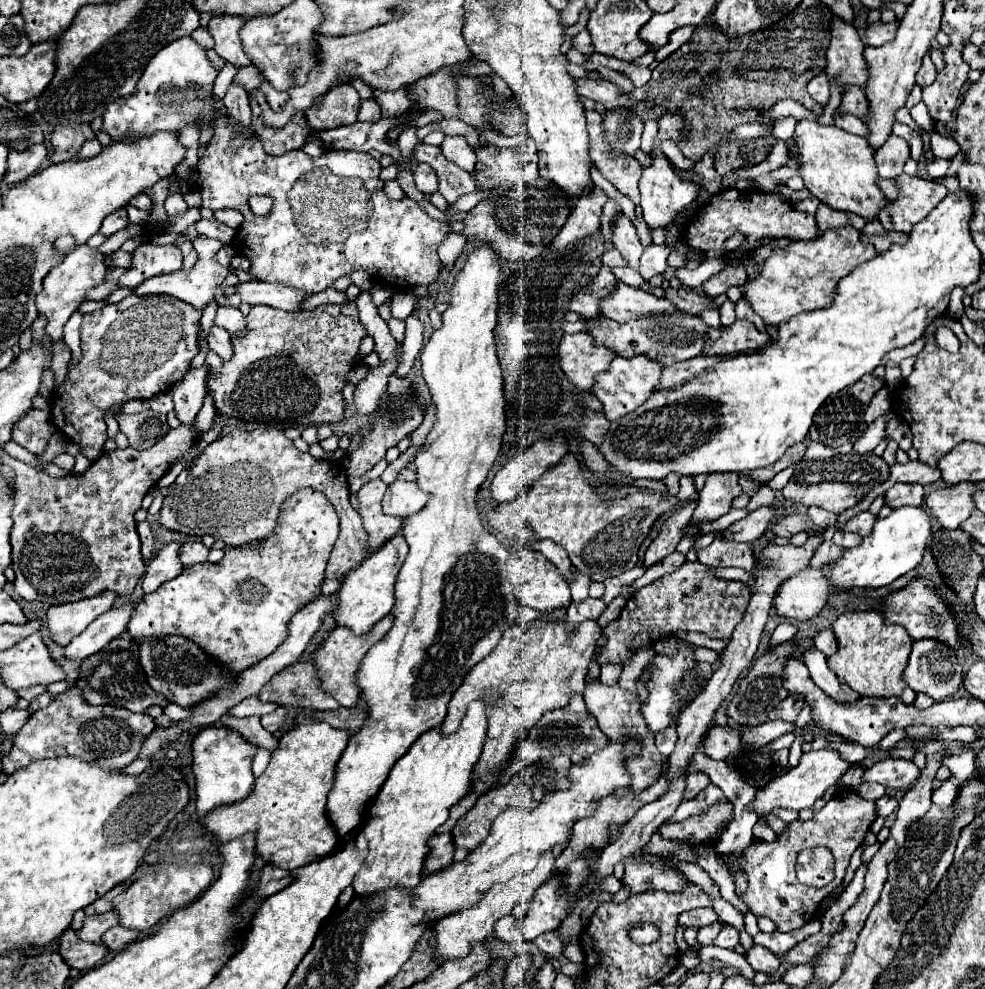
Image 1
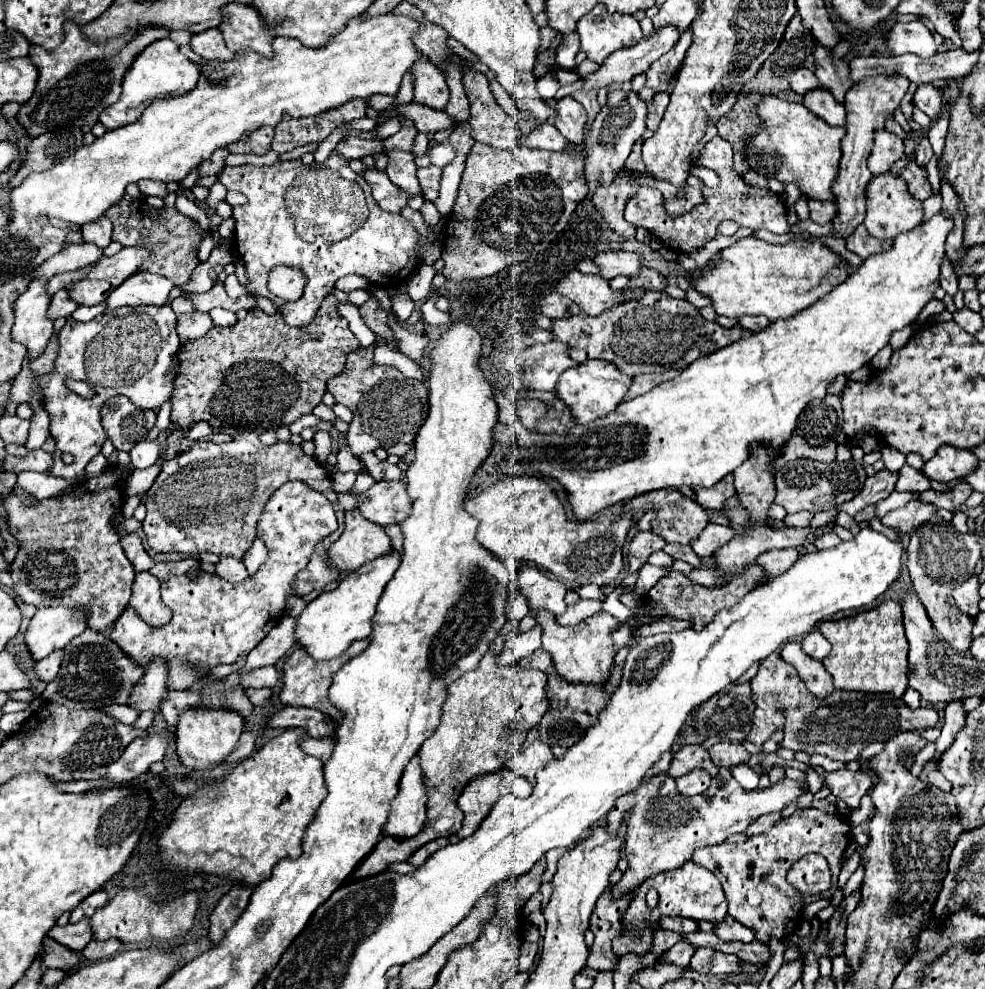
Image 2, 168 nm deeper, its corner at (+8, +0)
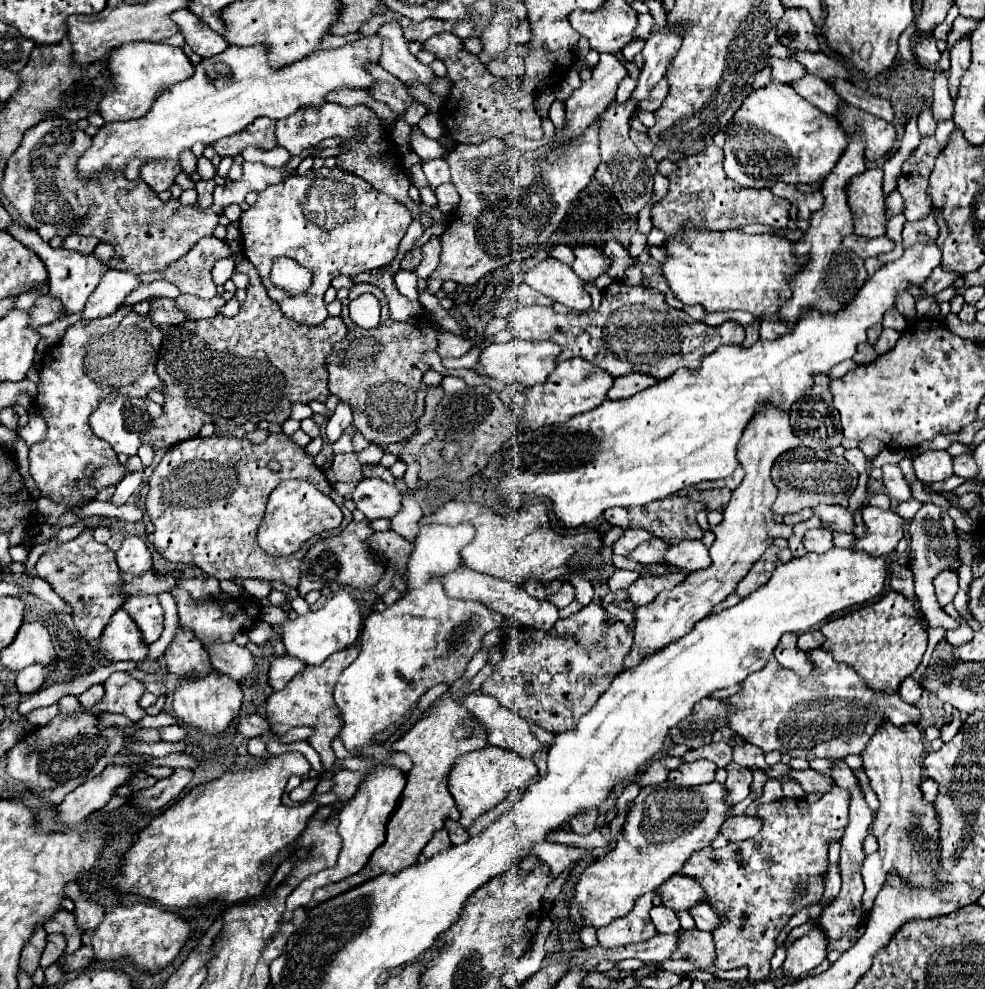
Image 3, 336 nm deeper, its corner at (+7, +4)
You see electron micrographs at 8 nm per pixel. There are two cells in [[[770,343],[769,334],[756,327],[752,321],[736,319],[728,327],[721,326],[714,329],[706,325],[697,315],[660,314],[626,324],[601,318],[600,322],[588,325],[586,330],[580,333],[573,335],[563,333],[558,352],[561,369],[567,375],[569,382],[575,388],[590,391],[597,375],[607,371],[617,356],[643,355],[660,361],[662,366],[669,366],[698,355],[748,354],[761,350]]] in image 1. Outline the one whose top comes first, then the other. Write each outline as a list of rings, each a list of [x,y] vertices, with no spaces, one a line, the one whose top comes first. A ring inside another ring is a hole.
[[[660,314],[640,318],[626,324],[616,323],[612,319],[601,318],[600,322],[587,326],[586,331],[593,336],[595,344],[605,346],[621,357],[643,355],[669,366],[699,356],[728,356],[730,354],[748,354],[761,350],[771,343],[766,331],[760,330],[752,321],[736,319],[728,327],[714,329],[705,324],[697,315]]]
[[[585,331],[573,335],[562,334],[558,345],[560,365],[575,388],[590,391],[597,375],[611,366],[618,353],[595,344],[593,336]]]

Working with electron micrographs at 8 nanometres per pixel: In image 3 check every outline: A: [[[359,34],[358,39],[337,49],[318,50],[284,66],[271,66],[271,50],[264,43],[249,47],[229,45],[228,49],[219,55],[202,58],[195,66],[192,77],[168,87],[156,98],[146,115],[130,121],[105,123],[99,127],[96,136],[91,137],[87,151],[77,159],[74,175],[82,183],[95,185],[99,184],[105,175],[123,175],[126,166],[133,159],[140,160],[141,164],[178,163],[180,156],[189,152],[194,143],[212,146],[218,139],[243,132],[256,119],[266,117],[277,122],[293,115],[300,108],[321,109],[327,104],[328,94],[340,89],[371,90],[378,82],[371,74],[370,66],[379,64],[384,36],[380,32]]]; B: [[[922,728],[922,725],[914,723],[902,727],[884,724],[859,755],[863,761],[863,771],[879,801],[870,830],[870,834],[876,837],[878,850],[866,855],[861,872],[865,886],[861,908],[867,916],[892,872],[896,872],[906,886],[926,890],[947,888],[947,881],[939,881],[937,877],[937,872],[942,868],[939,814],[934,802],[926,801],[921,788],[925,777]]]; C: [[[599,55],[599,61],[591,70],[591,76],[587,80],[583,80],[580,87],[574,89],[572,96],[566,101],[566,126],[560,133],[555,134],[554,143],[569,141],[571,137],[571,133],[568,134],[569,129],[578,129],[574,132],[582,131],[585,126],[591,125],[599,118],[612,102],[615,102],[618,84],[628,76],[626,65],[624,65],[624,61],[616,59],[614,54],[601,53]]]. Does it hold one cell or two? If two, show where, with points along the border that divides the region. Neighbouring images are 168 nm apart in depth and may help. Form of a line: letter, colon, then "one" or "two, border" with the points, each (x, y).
A: one
B: one
C: one

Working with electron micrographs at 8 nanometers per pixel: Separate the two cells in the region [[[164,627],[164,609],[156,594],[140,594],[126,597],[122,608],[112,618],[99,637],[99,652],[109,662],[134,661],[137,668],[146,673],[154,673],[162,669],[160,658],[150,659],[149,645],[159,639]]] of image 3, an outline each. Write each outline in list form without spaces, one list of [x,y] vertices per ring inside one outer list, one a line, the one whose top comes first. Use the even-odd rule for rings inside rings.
[[[140,594],[126,597],[122,608],[134,619],[148,646],[159,639],[164,627],[164,609],[158,595]]]
[[[123,608],[118,609],[99,637],[99,652],[109,662],[134,661],[146,673],[162,669],[160,658],[150,659],[149,647],[134,619]]]

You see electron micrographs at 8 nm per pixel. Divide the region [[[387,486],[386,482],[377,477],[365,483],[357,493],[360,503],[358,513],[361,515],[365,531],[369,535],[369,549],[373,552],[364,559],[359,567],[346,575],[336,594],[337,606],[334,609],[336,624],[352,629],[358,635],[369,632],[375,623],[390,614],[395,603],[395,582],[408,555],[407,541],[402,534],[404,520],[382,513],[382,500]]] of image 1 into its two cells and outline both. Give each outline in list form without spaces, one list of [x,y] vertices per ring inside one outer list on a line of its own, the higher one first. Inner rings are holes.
[[[377,477],[365,483],[357,493],[360,503],[358,513],[369,535],[368,545],[372,551],[378,550],[391,537],[402,532],[402,518],[382,513],[382,500],[387,486],[386,482]]]
[[[400,532],[386,541],[378,550],[374,550],[359,567],[350,571],[336,594],[337,606],[334,609],[336,624],[352,629],[354,633],[362,635],[369,632],[371,627],[378,623],[381,618],[390,614],[395,603],[395,582],[407,555],[407,541]]]

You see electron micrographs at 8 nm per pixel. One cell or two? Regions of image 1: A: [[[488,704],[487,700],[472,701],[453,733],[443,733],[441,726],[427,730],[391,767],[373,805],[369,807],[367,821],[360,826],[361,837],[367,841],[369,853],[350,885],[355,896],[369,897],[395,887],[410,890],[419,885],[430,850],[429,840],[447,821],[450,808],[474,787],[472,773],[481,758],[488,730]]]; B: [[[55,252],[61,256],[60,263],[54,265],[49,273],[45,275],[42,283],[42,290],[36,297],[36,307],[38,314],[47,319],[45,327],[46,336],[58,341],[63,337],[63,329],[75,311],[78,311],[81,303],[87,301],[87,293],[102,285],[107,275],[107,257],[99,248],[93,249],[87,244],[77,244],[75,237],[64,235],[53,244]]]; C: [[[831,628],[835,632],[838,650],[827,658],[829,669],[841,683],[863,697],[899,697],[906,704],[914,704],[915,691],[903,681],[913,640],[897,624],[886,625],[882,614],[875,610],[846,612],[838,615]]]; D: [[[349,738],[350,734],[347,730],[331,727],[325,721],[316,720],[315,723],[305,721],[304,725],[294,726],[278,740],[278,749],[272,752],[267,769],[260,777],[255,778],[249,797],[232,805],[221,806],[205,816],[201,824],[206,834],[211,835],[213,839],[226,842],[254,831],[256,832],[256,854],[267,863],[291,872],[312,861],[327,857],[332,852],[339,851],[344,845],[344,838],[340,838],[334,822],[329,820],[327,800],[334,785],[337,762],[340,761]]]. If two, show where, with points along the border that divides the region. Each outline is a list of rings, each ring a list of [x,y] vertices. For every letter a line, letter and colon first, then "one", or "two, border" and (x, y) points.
A: one
B: one
C: one
D: one

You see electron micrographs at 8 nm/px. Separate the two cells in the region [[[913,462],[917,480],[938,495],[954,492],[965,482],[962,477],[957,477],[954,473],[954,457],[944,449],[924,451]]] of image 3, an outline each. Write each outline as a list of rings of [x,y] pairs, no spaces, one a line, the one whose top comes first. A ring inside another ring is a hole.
[[[944,449],[924,451],[913,462],[917,480],[925,485],[948,480],[955,474],[954,457]]]
[[[954,474],[951,478],[948,478],[948,480],[930,483],[926,486],[928,486],[929,489],[933,490],[934,493],[943,495],[949,492],[954,492],[954,490],[956,490],[956,488],[958,488],[958,486],[962,485],[964,482],[965,480],[962,479],[962,477],[957,477],[957,475]]]

